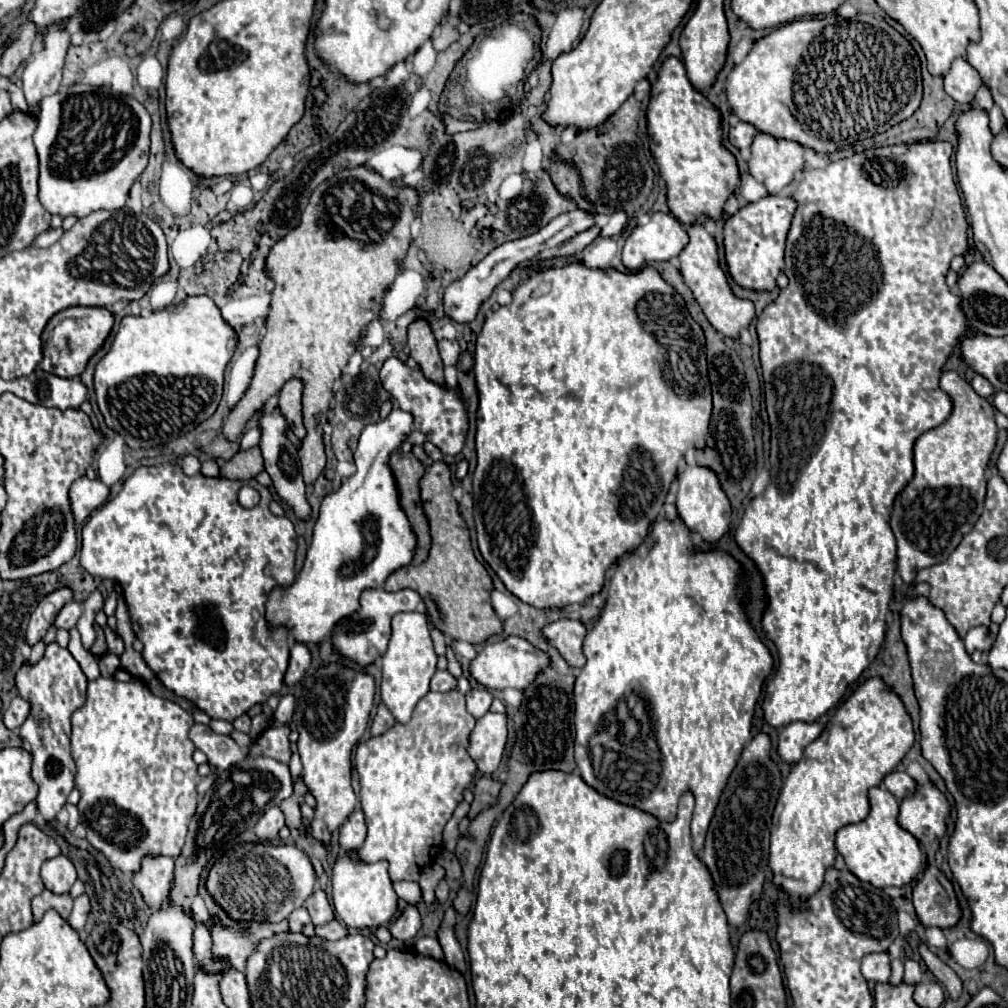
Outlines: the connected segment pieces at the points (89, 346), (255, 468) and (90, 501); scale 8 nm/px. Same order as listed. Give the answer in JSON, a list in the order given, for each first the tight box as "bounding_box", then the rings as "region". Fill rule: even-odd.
[{"bounding_box":[39,306,115,378],"region":[[[99,306],[65,308],[61,314],[53,316],[43,330],[43,338],[41,338],[43,360],[39,362],[39,368],[45,372],[51,372],[55,376],[61,376],[61,378],[79,376],[85,370],[91,356],[95,352],[99,352],[101,346],[105,344],[107,336],[111,334],[113,322],[115,322],[113,312],[107,308],[99,308]]]},{"bounding_box":[221,448,263,480],"region":[[[251,448],[247,452],[237,452],[225,466],[221,468],[221,476],[229,480],[249,480],[255,478],[263,470],[263,456],[259,448]]]},{"bounding_box":[69,476,109,524],"region":[[[83,476],[71,486],[69,498],[77,524],[83,524],[93,510],[105,504],[105,500],[109,498],[109,486],[103,484],[99,478],[89,480],[87,476]]]}]

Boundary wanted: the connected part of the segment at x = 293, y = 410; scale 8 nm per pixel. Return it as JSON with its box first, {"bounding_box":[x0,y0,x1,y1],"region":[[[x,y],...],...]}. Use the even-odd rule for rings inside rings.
{"bounding_box":[279,378,306,438],"region":[[[291,378],[281,388],[281,398],[279,398],[279,406],[297,438],[306,436],[303,414],[301,414],[301,396],[303,396],[303,382],[299,378]]]}

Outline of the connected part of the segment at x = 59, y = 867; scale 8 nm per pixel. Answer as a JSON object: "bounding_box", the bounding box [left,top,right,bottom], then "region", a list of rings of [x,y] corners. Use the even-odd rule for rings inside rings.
{"bounding_box":[41,854,77,894],"region":[[[59,854],[59,856],[43,862],[41,878],[45,882],[45,888],[49,888],[57,894],[63,894],[63,892],[69,892],[73,882],[77,880],[77,870],[67,856]]]}

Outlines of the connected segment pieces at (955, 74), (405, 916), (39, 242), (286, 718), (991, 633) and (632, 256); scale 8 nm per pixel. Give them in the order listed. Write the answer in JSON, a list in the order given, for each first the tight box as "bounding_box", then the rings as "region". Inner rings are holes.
[{"bounding_box":[943,58,981,104],"region":[[[957,58],[951,70],[943,76],[943,80],[945,80],[945,92],[959,104],[971,104],[975,92],[981,86],[977,70],[971,68],[965,58]]]},{"bounding_box":[389,904,421,940],"region":[[[411,904],[389,926],[393,938],[397,938],[397,940],[409,940],[409,938],[413,938],[419,932],[419,928],[421,928],[421,916],[419,916],[419,910],[415,906],[411,906]]]},{"bounding_box":[35,226,63,248],"region":[[[59,226],[59,228],[53,228],[53,230],[47,230],[47,232],[43,232],[43,234],[39,234],[37,236],[37,240],[35,240],[35,246],[37,248],[47,248],[47,246],[51,246],[51,244],[55,244],[61,236],[63,236],[63,228]]]},{"bounding_box":[274,695,296,724],"region":[[[285,695],[280,698],[277,709],[274,712],[274,720],[279,724],[288,724],[293,716],[296,699],[293,695]]]},{"bounding_box":[963,624,999,654],"region":[[[999,624],[971,628],[963,640],[967,652],[971,654],[973,650],[981,650],[983,654],[989,654],[989,650],[993,648],[993,642],[997,638],[997,630],[999,630]]]},{"bounding_box":[623,212,687,270],"region":[[[655,212],[647,224],[633,230],[623,246],[623,264],[639,270],[649,262],[665,262],[687,246],[685,226],[671,214]]]}]

